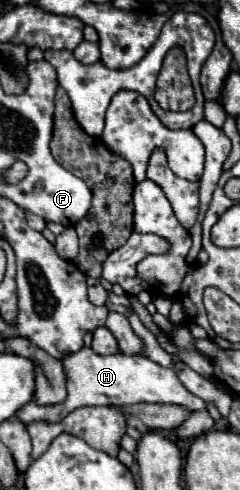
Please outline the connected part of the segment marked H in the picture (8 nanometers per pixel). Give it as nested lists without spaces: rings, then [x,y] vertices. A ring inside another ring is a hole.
[[[81,348],[75,354],[63,356],[63,368],[67,374],[67,398],[61,404],[55,406],[41,406],[31,401],[19,412],[17,418],[25,424],[29,422],[59,422],[69,412],[81,406],[103,406],[103,404],[115,404],[115,406],[127,406],[127,404],[139,404],[139,402],[159,402],[159,404],[179,404],[189,408],[191,412],[203,410],[205,402],[197,396],[193,396],[177,378],[177,374],[171,368],[163,368],[143,356],[129,356],[129,354],[115,354],[115,356],[99,356],[91,348]]]

